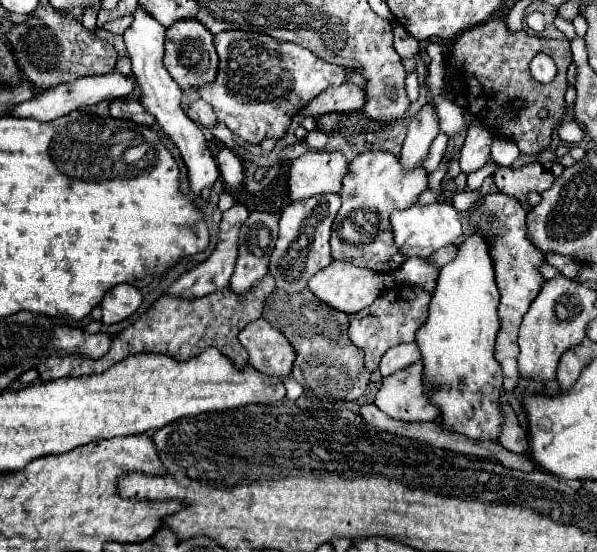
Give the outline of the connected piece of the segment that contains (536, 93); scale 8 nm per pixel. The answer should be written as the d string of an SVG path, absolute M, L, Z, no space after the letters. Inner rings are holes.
M495 18L475 28L463 32L453 46L453 62L463 66L465 82L467 82L467 110L479 118L489 122L501 138L513 140L521 152L537 154L551 142L551 132L561 122L565 110L565 90L567 90L567 68L571 64L571 48L569 40L551 40L551 38L533 38L525 32L509 32L505 28L505 18ZM547 54L553 58L557 66L557 76L549 84L537 82L529 72L531 56ZM523 98L527 100L527 108L519 112L509 112L507 102ZM547 108L549 116L543 120L539 110Z

